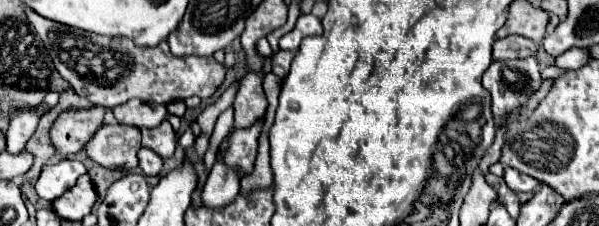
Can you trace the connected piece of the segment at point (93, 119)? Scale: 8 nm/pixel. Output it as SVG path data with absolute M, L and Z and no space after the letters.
M103 107L63 111L51 125L51 143L57 153L71 155L81 151L95 131L103 125Z

